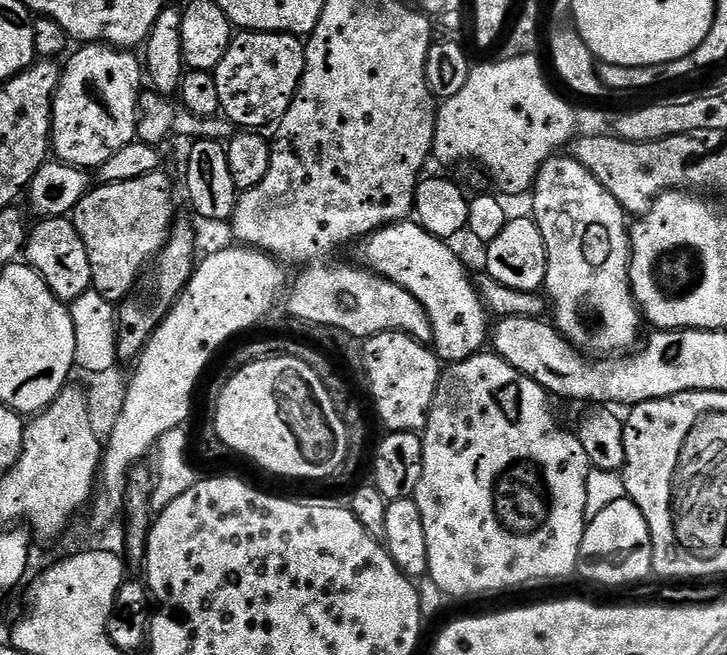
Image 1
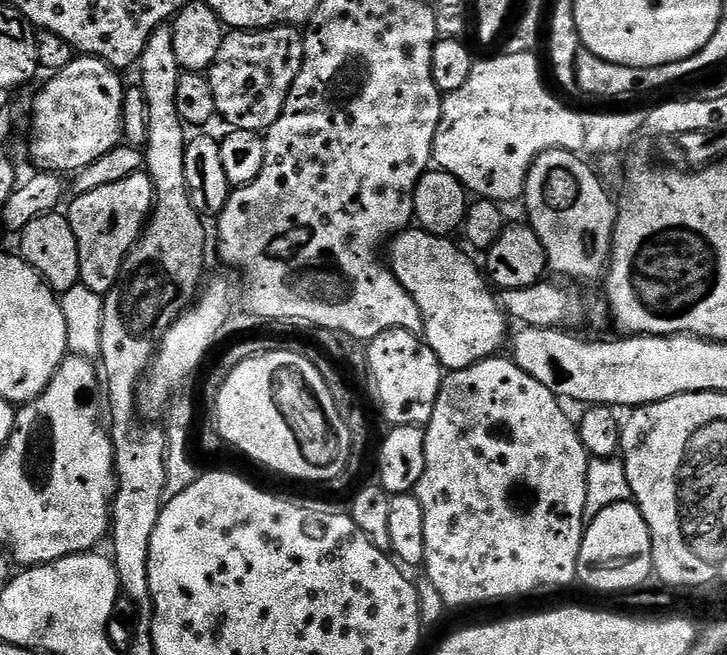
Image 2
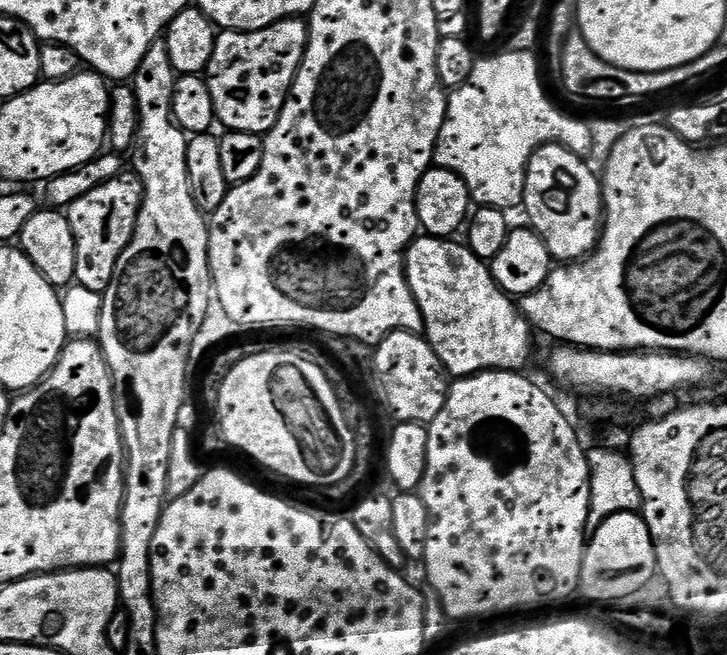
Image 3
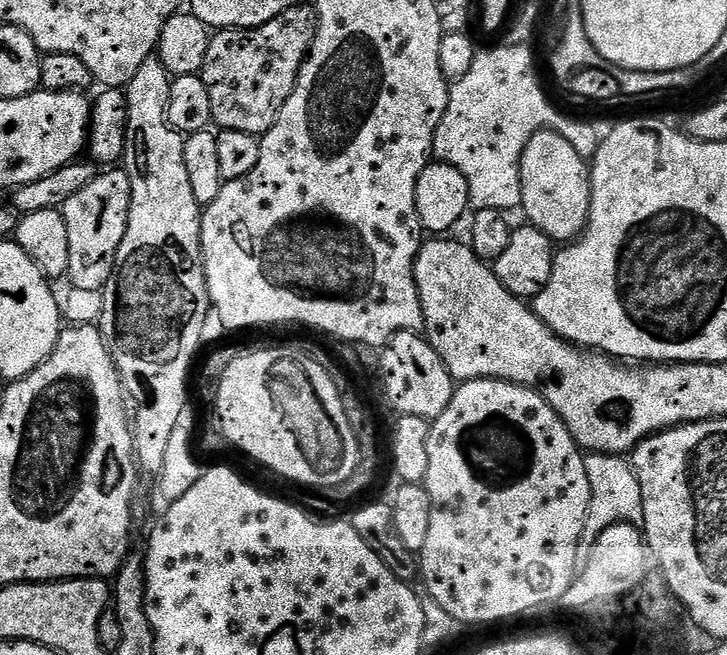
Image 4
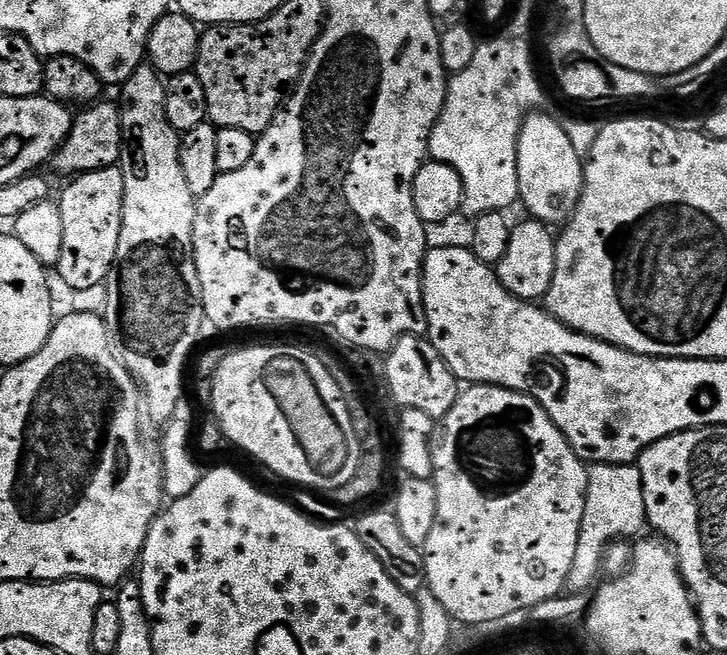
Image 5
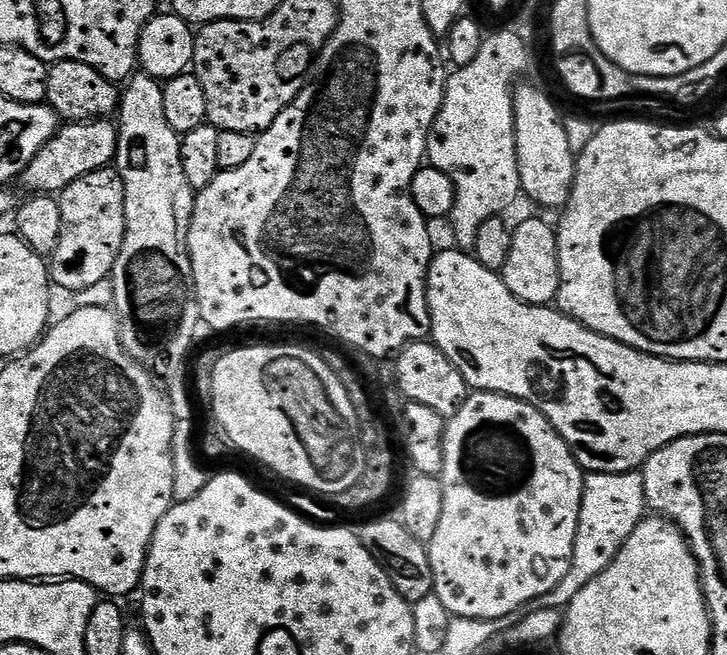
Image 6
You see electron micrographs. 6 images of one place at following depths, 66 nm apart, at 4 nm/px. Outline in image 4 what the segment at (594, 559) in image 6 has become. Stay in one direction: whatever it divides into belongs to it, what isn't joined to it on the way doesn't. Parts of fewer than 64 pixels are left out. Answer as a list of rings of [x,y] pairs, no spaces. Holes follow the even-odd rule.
[[[589,452],[585,455],[584,465],[590,478],[590,506],[588,517],[584,523],[584,533],[580,535],[580,547],[590,550],[596,544],[596,539],[615,524],[644,523],[644,507],[642,506],[642,486],[632,466],[631,459],[610,452]]]

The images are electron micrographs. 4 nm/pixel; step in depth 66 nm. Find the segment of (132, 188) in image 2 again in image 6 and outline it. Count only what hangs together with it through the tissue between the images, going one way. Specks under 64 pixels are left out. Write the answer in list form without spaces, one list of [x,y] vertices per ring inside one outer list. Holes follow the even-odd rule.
[[[115,167],[94,170],[59,193],[62,234],[50,257],[50,280],[69,294],[109,279],[126,234],[126,194]]]

